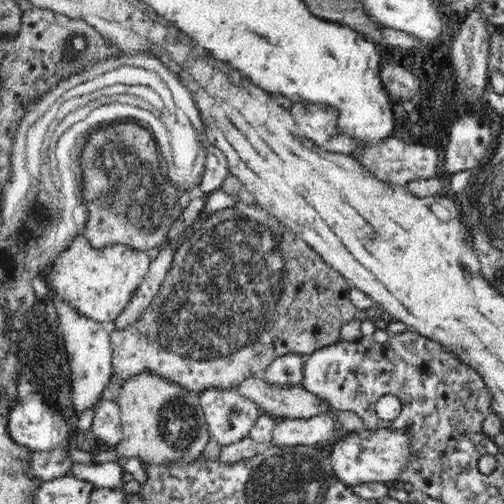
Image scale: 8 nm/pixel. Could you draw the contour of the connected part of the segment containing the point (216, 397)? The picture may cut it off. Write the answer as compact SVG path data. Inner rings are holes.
M208 389L198 395L211 441L221 449L248 438L263 411L235 389Z

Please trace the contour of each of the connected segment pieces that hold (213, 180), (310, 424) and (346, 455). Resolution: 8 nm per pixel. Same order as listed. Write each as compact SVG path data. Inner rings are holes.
M205 142L207 155L205 162L205 171L203 179L199 183L198 191L211 193L222 188L226 176L230 174L229 162L227 156L222 152L218 145Z
M330 413L308 420L283 418L282 422L274 425L271 443L274 448L296 448L296 446L310 448L318 445L319 442L333 439L337 427L336 421L330 416Z
M376 429L350 432L332 444L329 464L333 477L348 488L368 482L384 482L397 479L409 456L409 439L400 431Z

